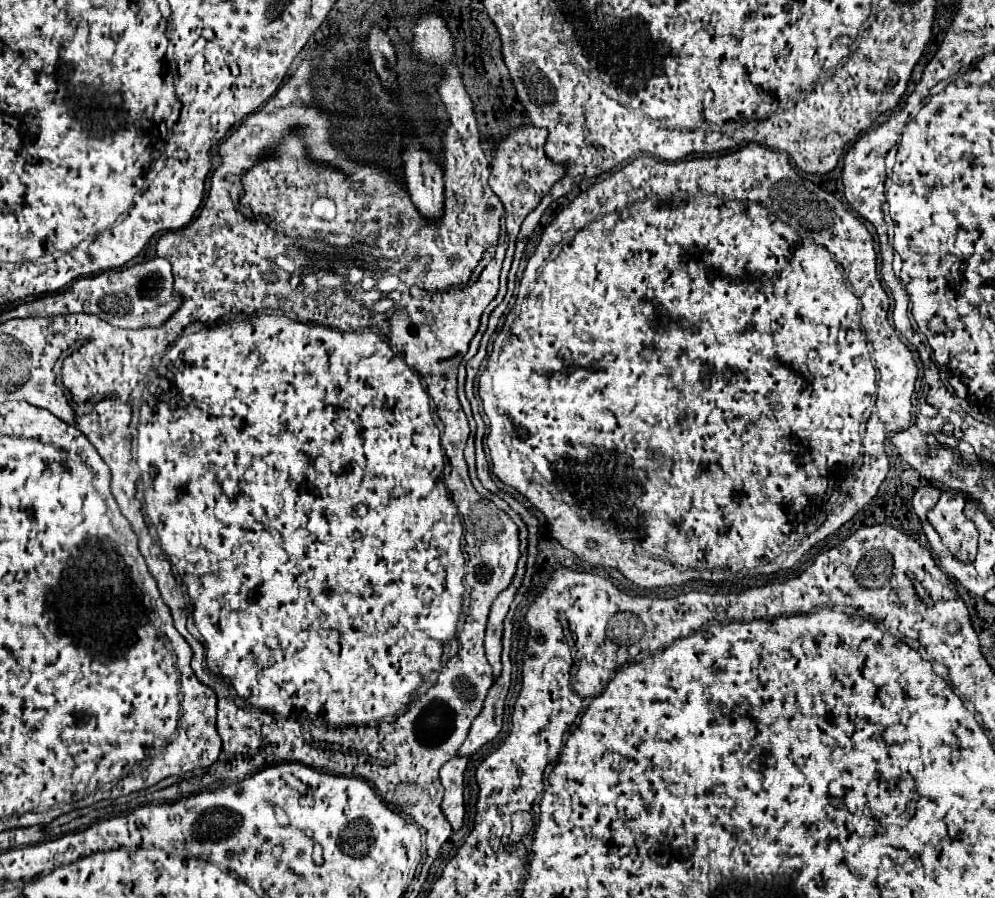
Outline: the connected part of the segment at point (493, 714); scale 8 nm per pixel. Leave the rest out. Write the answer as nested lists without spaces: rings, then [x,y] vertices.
[[[503,647],[501,651],[501,663],[503,663],[503,671],[501,675],[495,679],[493,687],[489,689],[489,695],[485,699],[485,707],[481,711],[481,715],[473,721],[471,731],[465,739],[465,743],[461,745],[461,749],[457,751],[457,755],[461,757],[469,757],[473,755],[479,747],[483,747],[487,741],[495,739],[497,733],[501,731],[503,725],[503,703],[505,703],[505,695],[509,689],[509,675],[511,675],[511,661],[509,661],[509,649],[511,647]]]

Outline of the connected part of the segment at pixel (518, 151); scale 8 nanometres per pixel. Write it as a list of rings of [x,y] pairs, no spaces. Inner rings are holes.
[[[527,125],[527,127],[519,127],[515,131],[511,131],[507,139],[497,143],[489,185],[505,207],[505,227],[509,233],[509,249],[507,249],[505,261],[513,261],[515,237],[519,233],[521,221],[539,205],[539,201],[549,193],[549,189],[555,185],[555,181],[565,175],[565,167],[555,165],[543,153],[545,139],[547,139],[545,129],[537,129],[533,125]]]

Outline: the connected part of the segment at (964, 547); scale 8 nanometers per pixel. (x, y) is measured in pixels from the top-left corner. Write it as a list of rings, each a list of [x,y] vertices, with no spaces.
[[[945,491],[939,503],[927,513],[931,523],[931,515],[939,515],[935,529],[943,541],[943,545],[963,563],[971,563],[977,553],[977,527],[963,515],[967,499],[959,491]]]

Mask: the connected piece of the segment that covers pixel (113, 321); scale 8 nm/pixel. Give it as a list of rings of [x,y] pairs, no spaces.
[[[155,257],[147,263],[139,263],[127,269],[103,271],[95,277],[77,279],[67,291],[39,297],[17,305],[7,311],[7,319],[13,317],[51,317],[67,313],[91,313],[107,321],[109,325],[123,329],[143,329],[163,325],[181,307],[181,297],[173,295],[173,275],[167,259]]]

